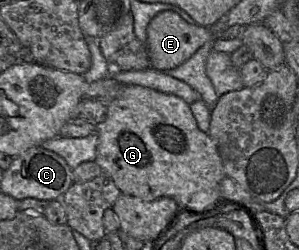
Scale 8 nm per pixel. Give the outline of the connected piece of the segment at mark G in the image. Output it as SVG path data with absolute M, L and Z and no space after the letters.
M125 85L121 94L109 102L107 116L97 125L96 163L110 177L122 194L152 201L170 197L178 205L200 213L220 196L220 182L226 173L217 146L208 133L201 131L182 98L138 85Z

